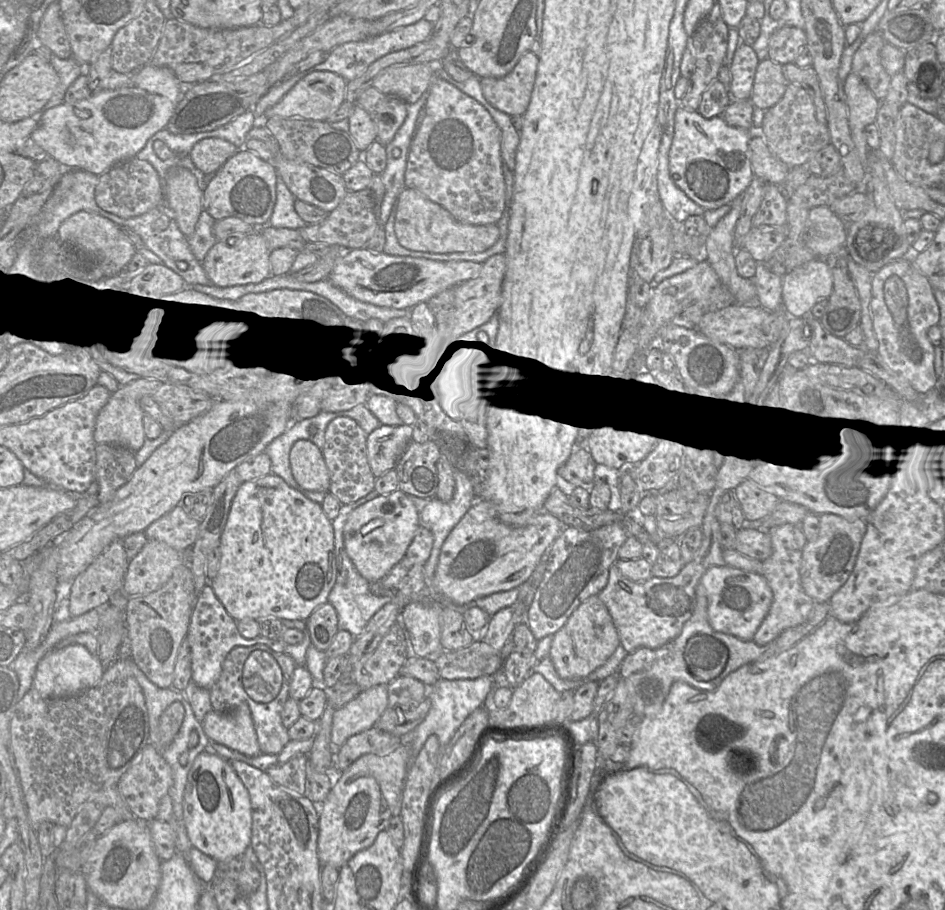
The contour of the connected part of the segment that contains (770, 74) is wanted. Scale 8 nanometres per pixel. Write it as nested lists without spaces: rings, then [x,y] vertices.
[[[769,59],[758,62],[749,101],[754,107],[767,110],[783,97],[789,82],[782,65]]]

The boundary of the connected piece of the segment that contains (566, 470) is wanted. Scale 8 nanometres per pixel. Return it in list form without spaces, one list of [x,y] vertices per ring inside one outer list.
[[[576,447],[567,461],[557,470],[559,478],[567,485],[591,488],[596,482],[595,468],[597,463],[586,447]]]

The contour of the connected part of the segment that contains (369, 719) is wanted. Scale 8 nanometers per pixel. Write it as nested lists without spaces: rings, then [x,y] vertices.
[[[377,685],[362,691],[356,698],[335,710],[331,743],[340,747],[351,736],[374,727],[387,708],[387,685]]]

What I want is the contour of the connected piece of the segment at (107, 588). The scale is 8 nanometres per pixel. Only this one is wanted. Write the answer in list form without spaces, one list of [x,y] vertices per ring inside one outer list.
[[[122,540],[113,541],[82,573],[71,582],[68,610],[71,617],[101,608],[110,598],[122,591],[129,559]]]

